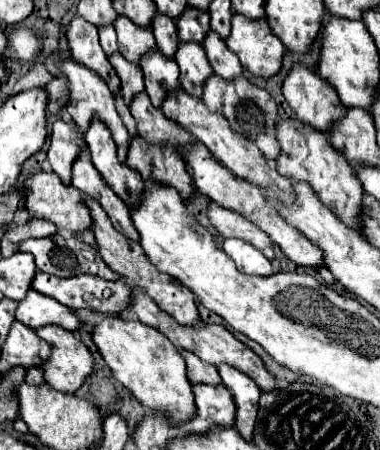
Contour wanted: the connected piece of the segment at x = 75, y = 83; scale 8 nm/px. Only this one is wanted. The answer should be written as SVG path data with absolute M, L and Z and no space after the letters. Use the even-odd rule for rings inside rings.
M62 60L60 62L60 68L62 68L64 76L68 78L68 86L70 86L70 102L68 102L66 110L72 116L72 120L76 122L76 126L82 132L86 132L90 128L90 122L94 118L100 120L102 124L106 124L106 128L110 130L110 134L112 134L112 138L114 138L114 142L118 146L118 160L124 162L126 160L126 154L128 154L128 146L130 146L130 136L128 136L128 132L126 132L120 116L118 116L118 112L114 108L114 98L112 98L108 86L106 86L106 82L96 72L88 70L86 66L80 66L74 60Z

